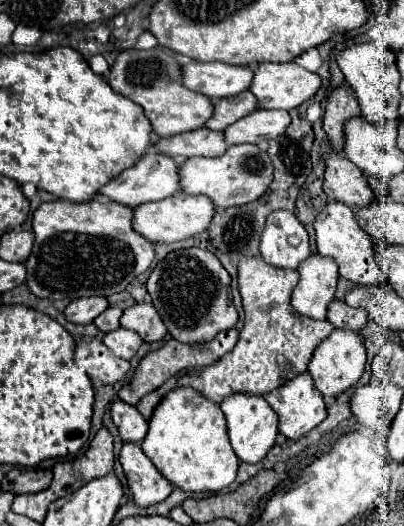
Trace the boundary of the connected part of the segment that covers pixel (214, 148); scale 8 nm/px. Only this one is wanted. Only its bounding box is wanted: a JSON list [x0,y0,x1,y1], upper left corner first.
[156,127,228,163]

